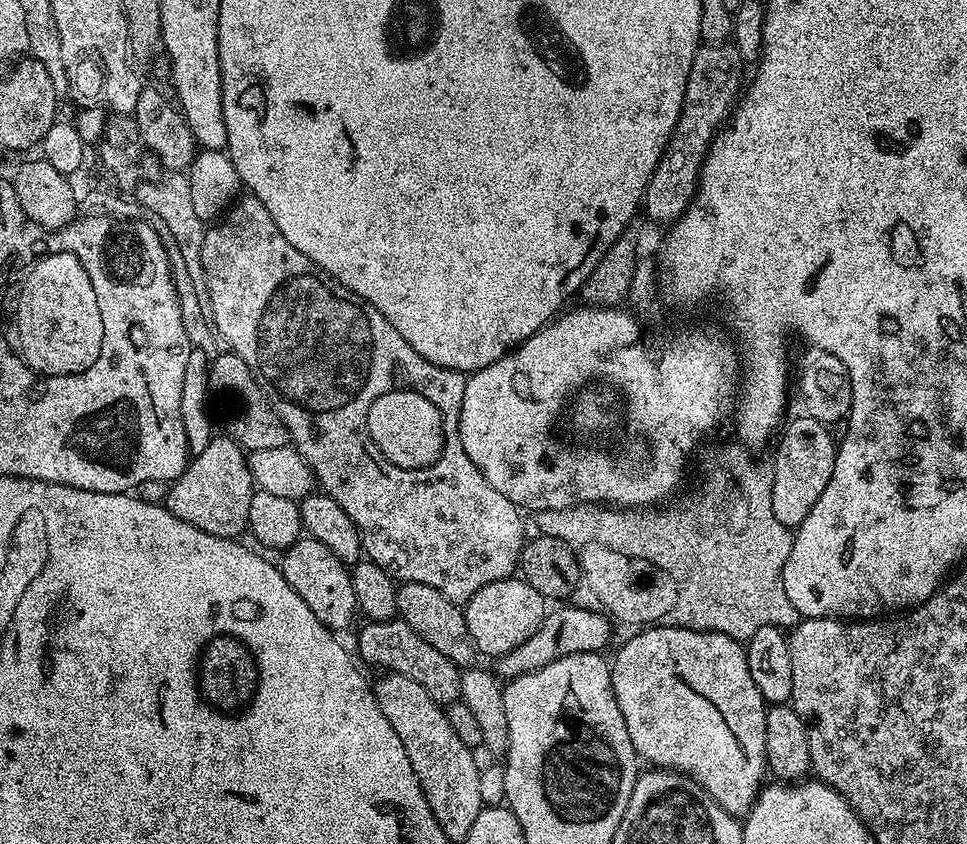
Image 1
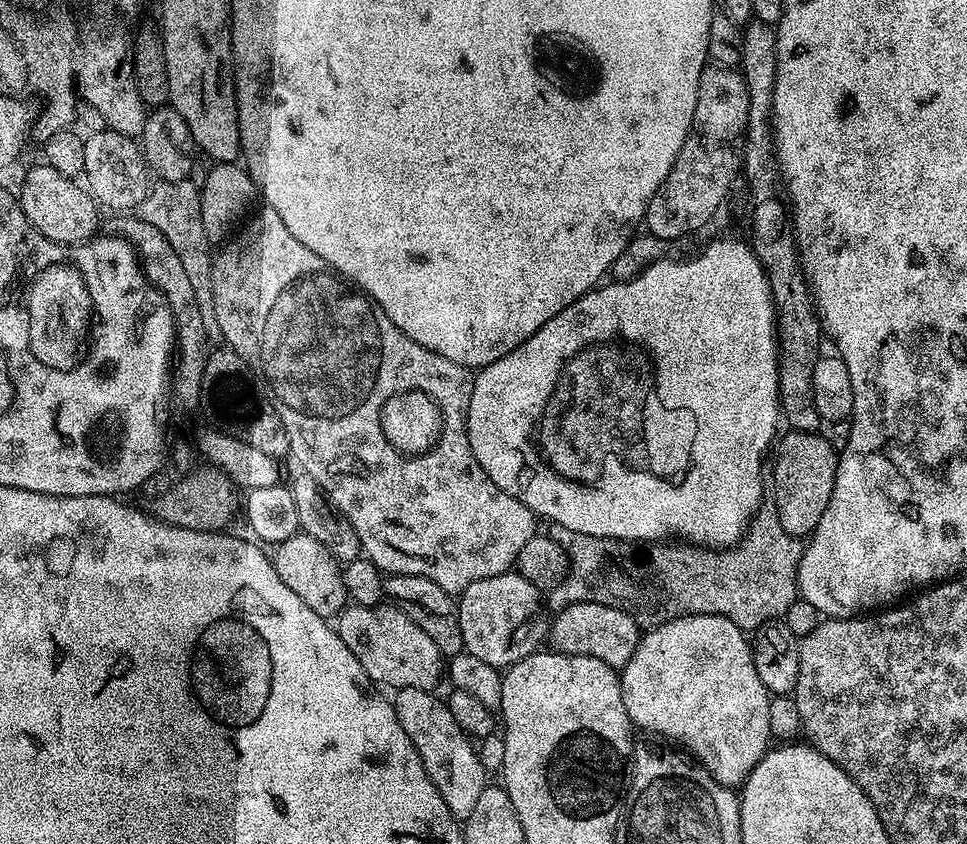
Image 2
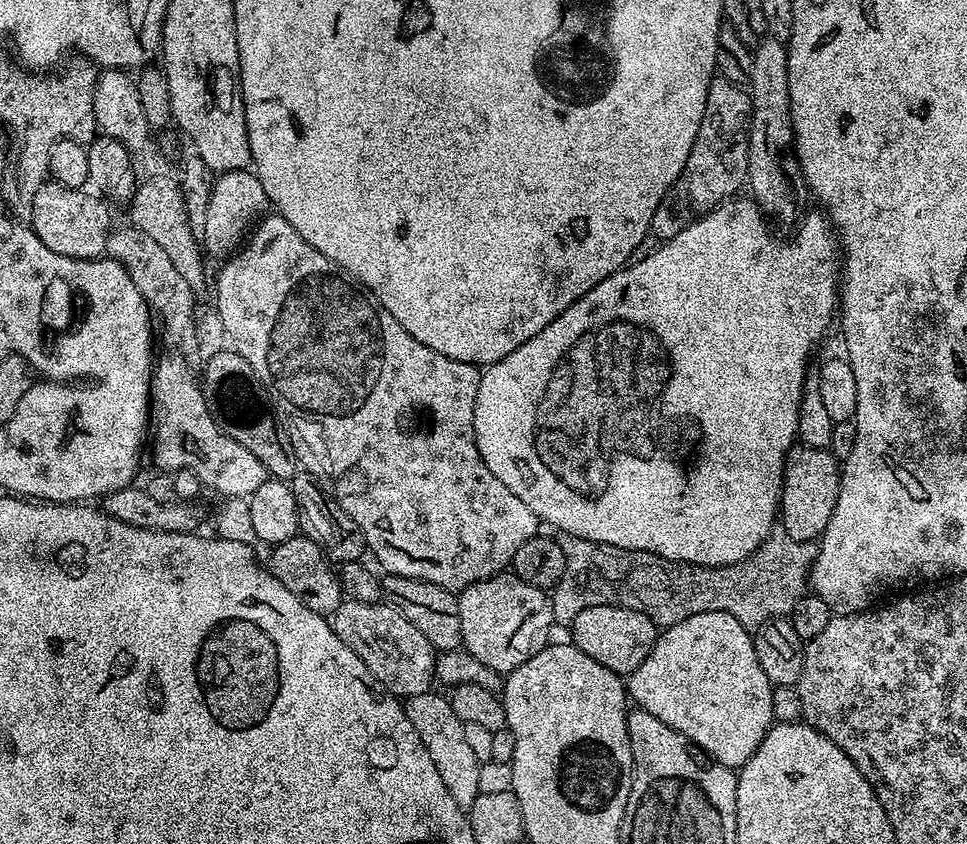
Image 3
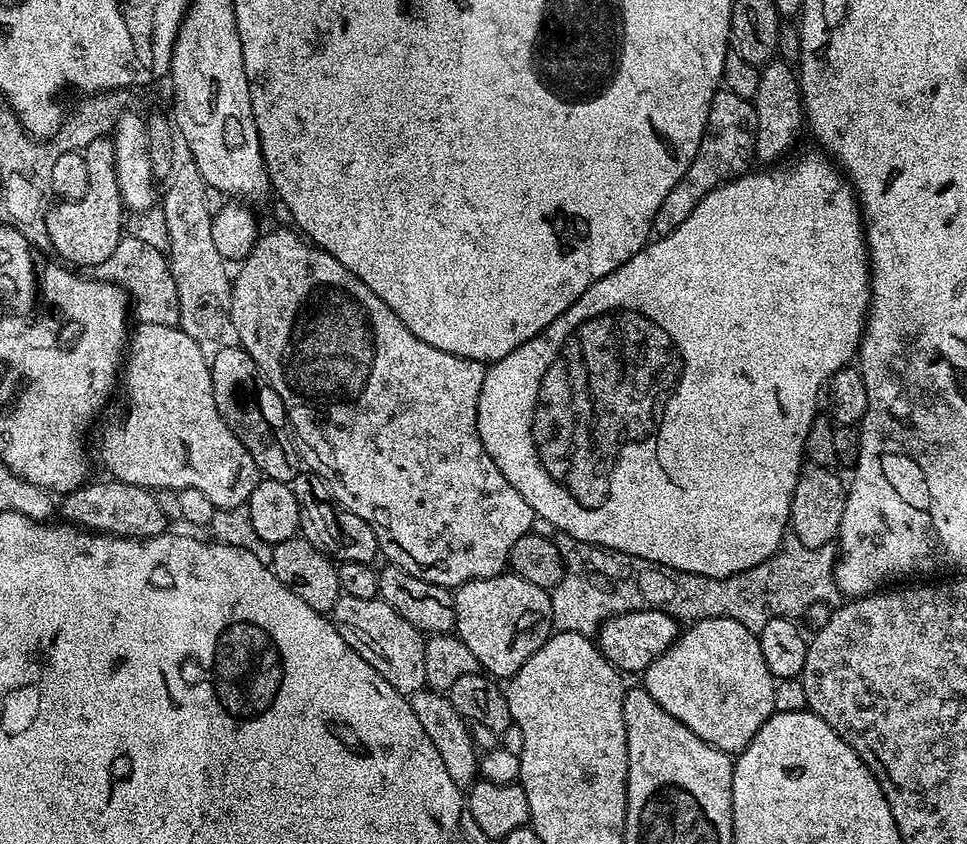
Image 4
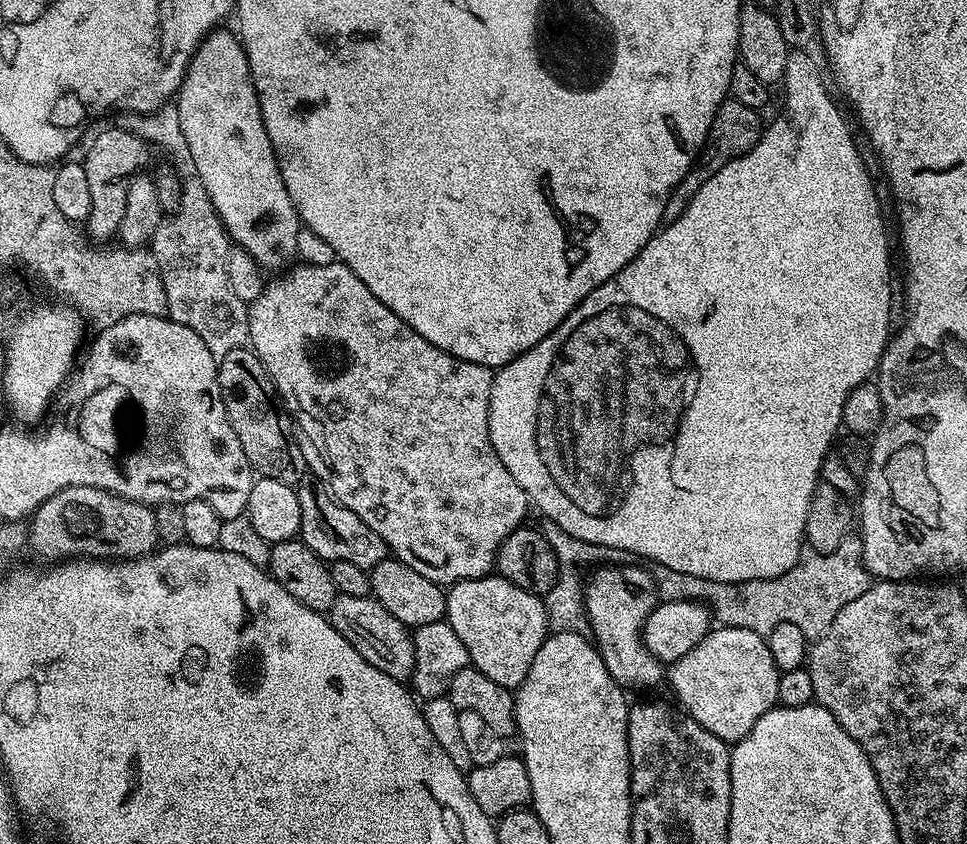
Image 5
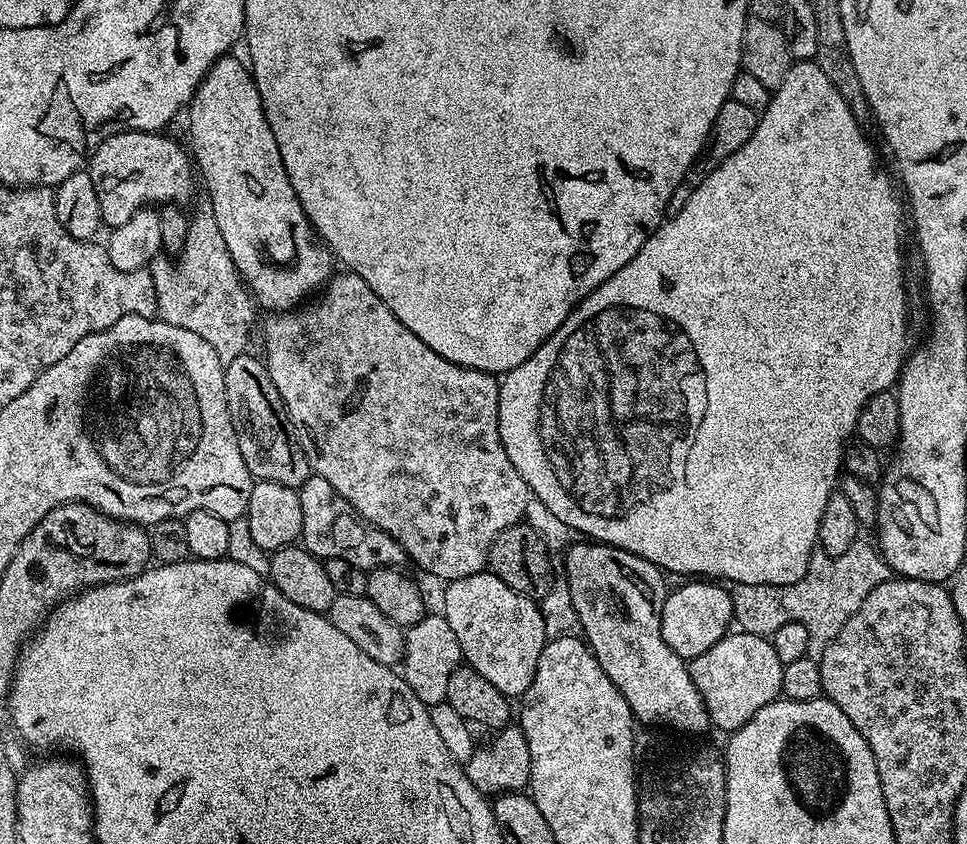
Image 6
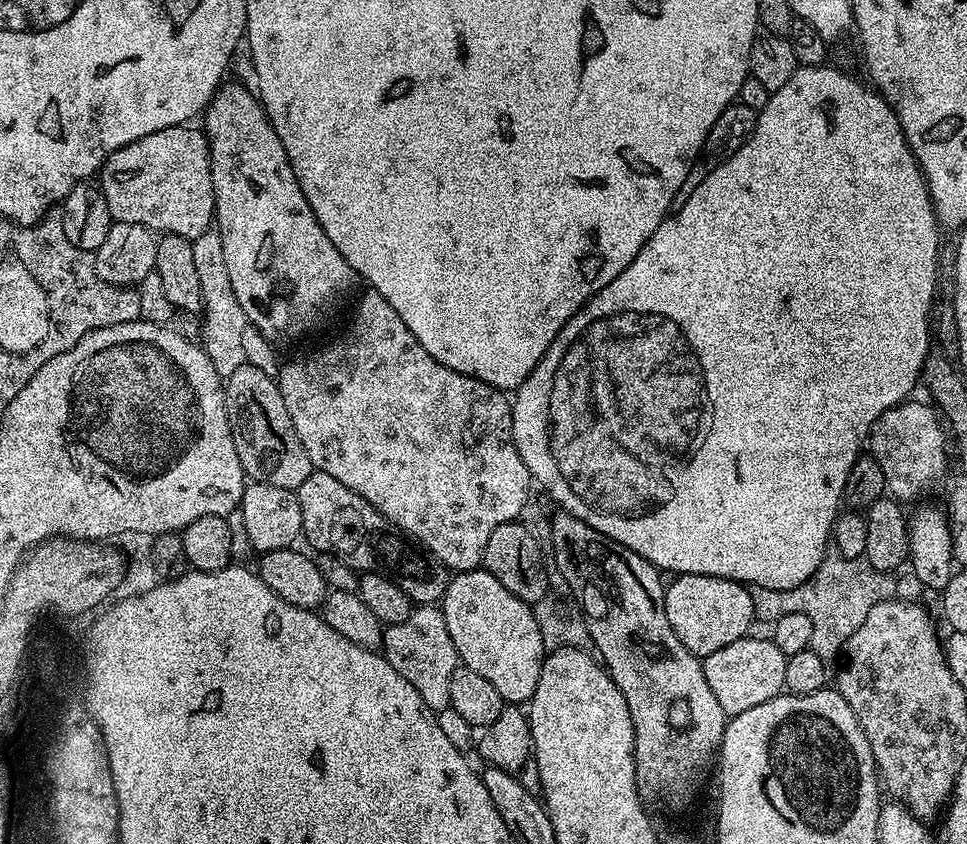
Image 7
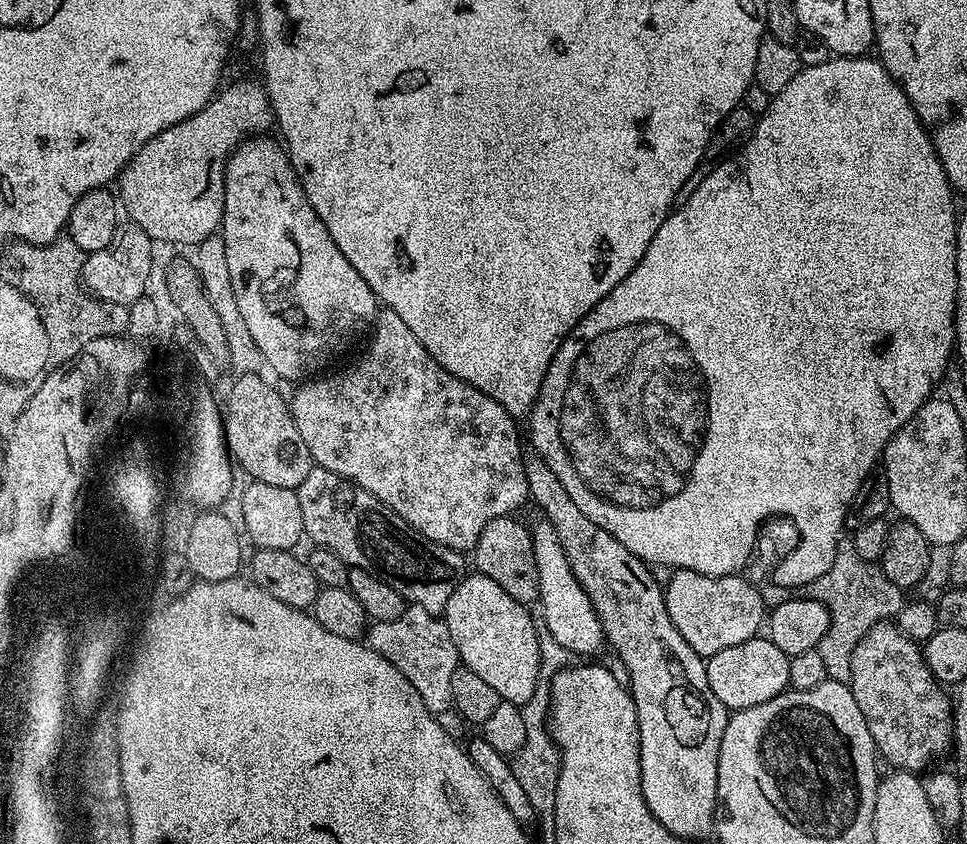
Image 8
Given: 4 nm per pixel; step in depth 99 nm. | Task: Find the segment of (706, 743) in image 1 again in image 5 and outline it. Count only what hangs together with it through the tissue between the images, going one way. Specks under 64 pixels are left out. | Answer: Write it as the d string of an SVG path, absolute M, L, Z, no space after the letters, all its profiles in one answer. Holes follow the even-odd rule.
M716 626L707 632L698 646L694 646L694 650L690 650L690 654L682 654L682 658L670 665L666 672L666 684L676 691L681 704L679 707L687 715L694 717L706 730L710 730L710 734L725 742L735 742L750 734L754 722L758 722L762 714L777 707L780 673L780 667L774 662L765 637L754 634L754 630Z

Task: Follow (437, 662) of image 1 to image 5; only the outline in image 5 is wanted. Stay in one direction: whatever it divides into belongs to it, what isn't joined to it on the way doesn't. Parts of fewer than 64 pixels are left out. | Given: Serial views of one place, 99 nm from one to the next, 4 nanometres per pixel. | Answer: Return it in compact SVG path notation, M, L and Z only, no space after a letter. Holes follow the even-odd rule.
M337 595L330 609L330 619L338 634L342 634L342 638L346 638L346 642L350 642L350 646L354 646L354 650L358 650L358 654L370 662L370 666L378 666L378 670L401 682L411 677L414 670L412 632L372 596L350 598Z

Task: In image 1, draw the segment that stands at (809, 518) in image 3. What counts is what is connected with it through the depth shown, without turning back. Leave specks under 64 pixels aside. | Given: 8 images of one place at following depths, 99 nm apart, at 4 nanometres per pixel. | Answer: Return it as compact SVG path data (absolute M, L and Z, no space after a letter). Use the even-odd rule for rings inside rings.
M800 414L797 420L790 420L783 425L775 441L776 457L770 461L770 467L774 518L778 518L782 526L795 530L804 521L806 514L810 514L814 502L822 498L822 490L826 490L826 482L830 482L830 474L834 474L838 444L832 439L829 425L818 422L807 414Z

